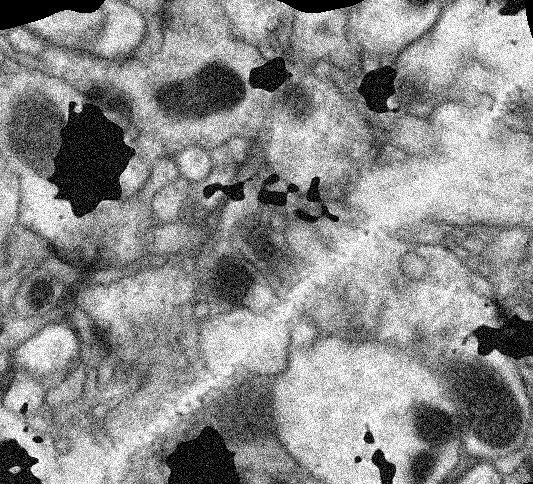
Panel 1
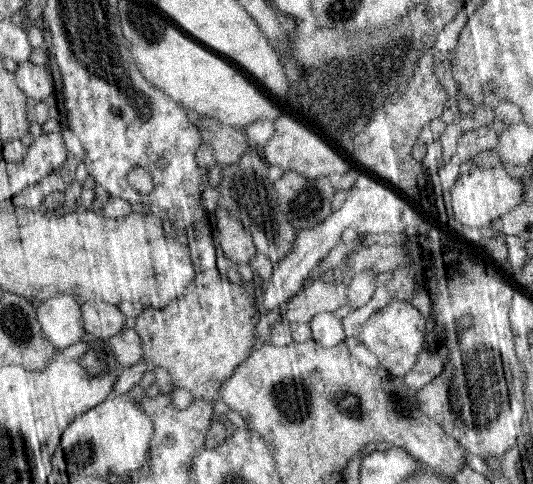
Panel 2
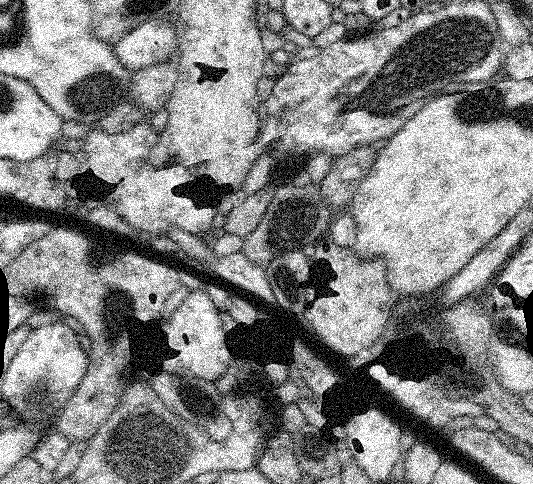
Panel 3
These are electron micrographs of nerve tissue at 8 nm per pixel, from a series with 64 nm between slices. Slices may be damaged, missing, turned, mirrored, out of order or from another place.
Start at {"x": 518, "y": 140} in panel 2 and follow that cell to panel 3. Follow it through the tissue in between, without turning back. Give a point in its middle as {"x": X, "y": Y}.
{"x": 420, "y": 463}

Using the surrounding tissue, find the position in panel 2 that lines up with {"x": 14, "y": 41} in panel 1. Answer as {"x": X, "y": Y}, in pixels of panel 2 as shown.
{"x": 482, "y": 481}

